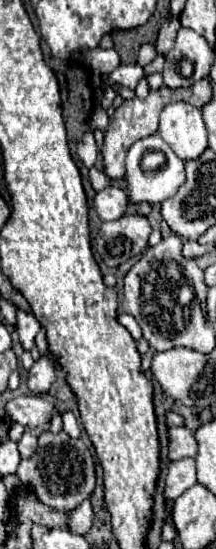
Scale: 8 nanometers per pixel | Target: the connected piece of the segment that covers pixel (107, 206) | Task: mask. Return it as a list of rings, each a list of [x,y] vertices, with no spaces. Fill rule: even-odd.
[[[105,187],[103,191],[97,193],[95,197],[95,209],[101,221],[115,221],[121,215],[127,213],[129,205],[129,193],[119,187]]]

